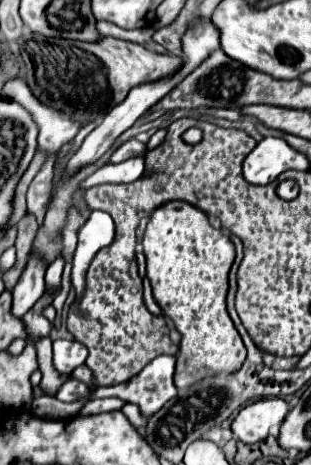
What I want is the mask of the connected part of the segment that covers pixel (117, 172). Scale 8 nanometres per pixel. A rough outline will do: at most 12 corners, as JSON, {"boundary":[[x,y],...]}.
{"boundary":[[142,157],[98,169],[82,187],[130,183],[144,173]]}

